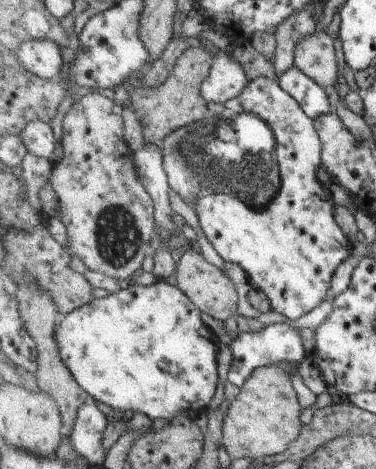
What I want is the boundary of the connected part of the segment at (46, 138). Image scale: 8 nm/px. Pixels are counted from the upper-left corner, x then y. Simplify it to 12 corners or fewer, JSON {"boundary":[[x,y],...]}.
{"boundary":[[29,122],[21,138],[27,152],[47,161],[57,151],[53,128]]}

